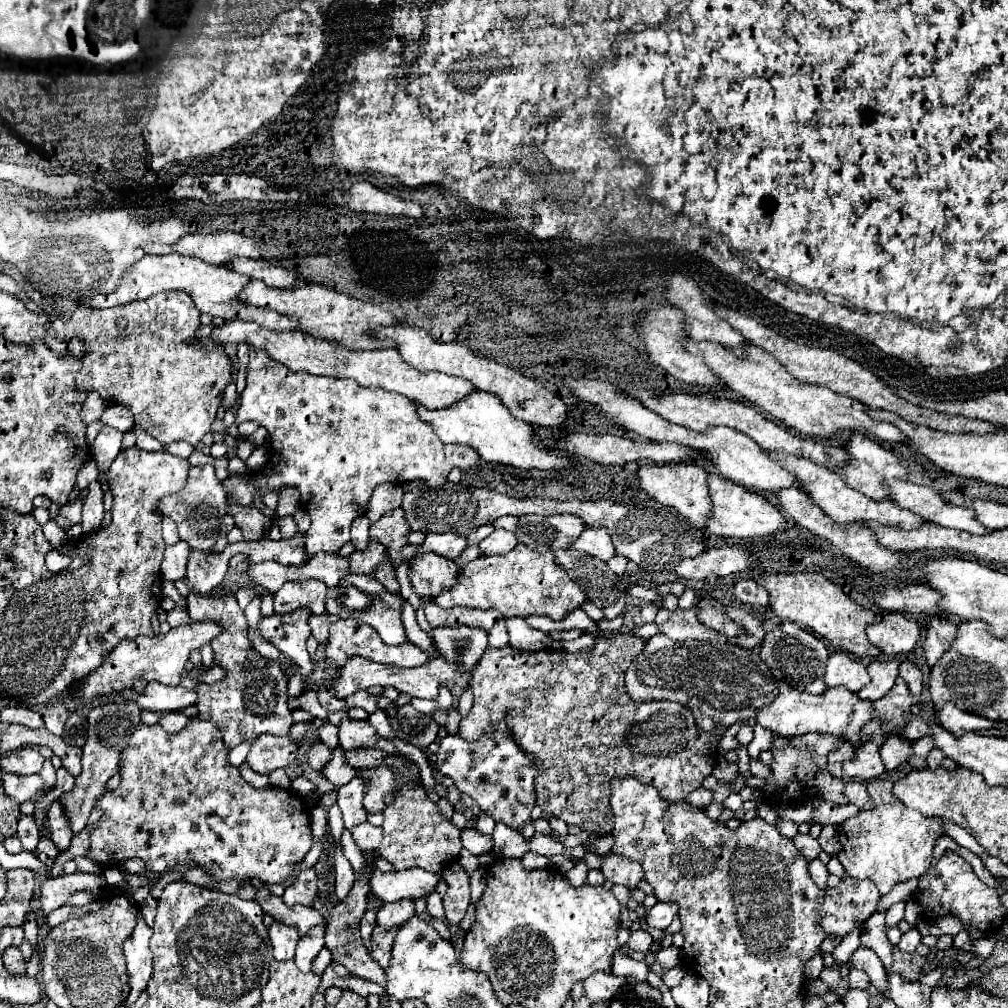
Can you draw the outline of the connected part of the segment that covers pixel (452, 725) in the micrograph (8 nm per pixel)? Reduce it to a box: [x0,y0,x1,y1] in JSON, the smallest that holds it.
[445,710,462,734]

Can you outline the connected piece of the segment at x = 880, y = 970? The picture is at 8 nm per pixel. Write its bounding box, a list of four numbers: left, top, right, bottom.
[850,946,888,994]

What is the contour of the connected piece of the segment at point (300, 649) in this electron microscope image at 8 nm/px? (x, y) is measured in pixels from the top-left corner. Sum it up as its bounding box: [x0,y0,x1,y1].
[260,610,312,674]

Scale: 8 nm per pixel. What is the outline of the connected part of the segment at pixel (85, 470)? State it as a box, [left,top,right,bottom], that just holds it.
[76,458,98,490]

